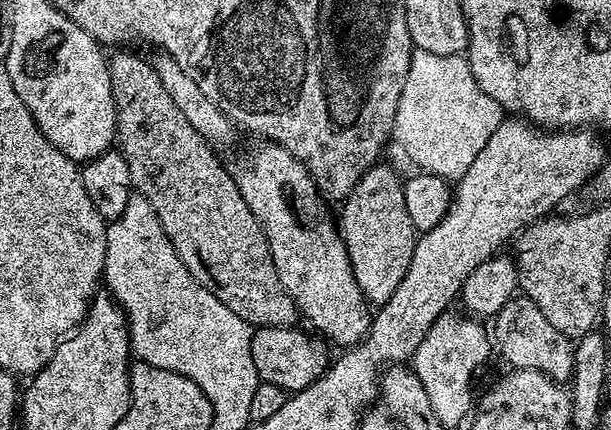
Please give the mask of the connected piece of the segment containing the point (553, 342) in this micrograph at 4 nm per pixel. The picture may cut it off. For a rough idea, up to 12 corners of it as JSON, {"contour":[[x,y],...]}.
{"contour":[[528,297],[494,316],[495,348],[511,368],[573,376],[574,345]]}

